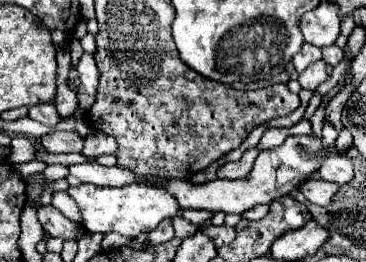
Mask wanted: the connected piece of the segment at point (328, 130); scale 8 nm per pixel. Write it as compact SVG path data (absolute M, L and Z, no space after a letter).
M324 119L324 127L322 127L322 139L324 139L324 149L332 149L334 147L334 141L336 141L336 137L338 137L338 131L336 131L336 127L328 121L328 119Z

